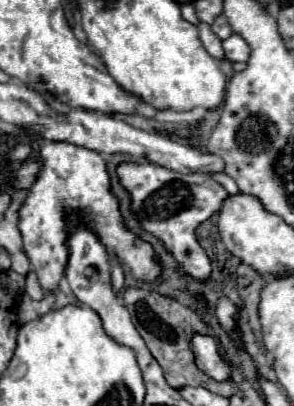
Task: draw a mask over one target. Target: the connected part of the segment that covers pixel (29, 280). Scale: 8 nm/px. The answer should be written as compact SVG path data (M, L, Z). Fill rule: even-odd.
M30 270L30 272L26 274L26 286L24 286L24 292L26 292L32 300L42 300L42 298L44 298L44 290L42 290L42 286L40 286L40 282L38 282L34 270Z

